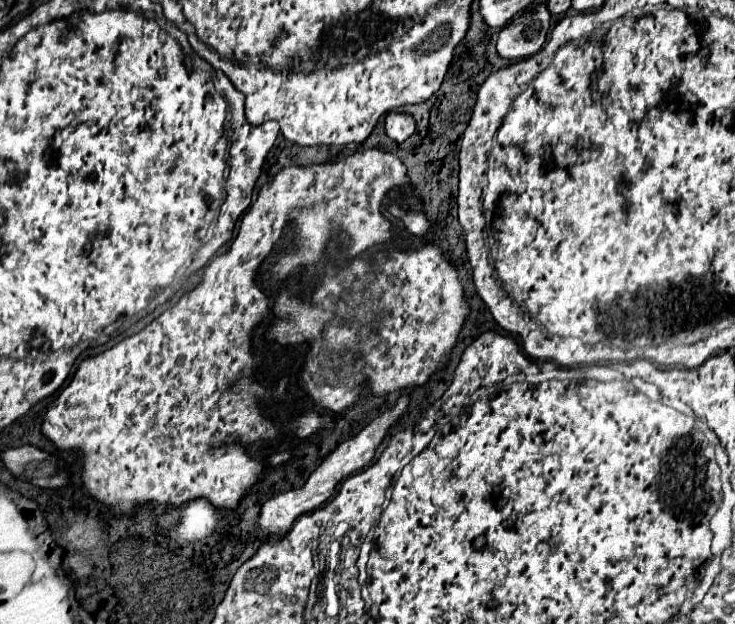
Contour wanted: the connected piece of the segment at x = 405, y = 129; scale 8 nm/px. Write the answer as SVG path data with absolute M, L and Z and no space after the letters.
M390 112L385 118L384 129L395 142L404 142L404 140L408 140L414 134L416 122L408 114Z

